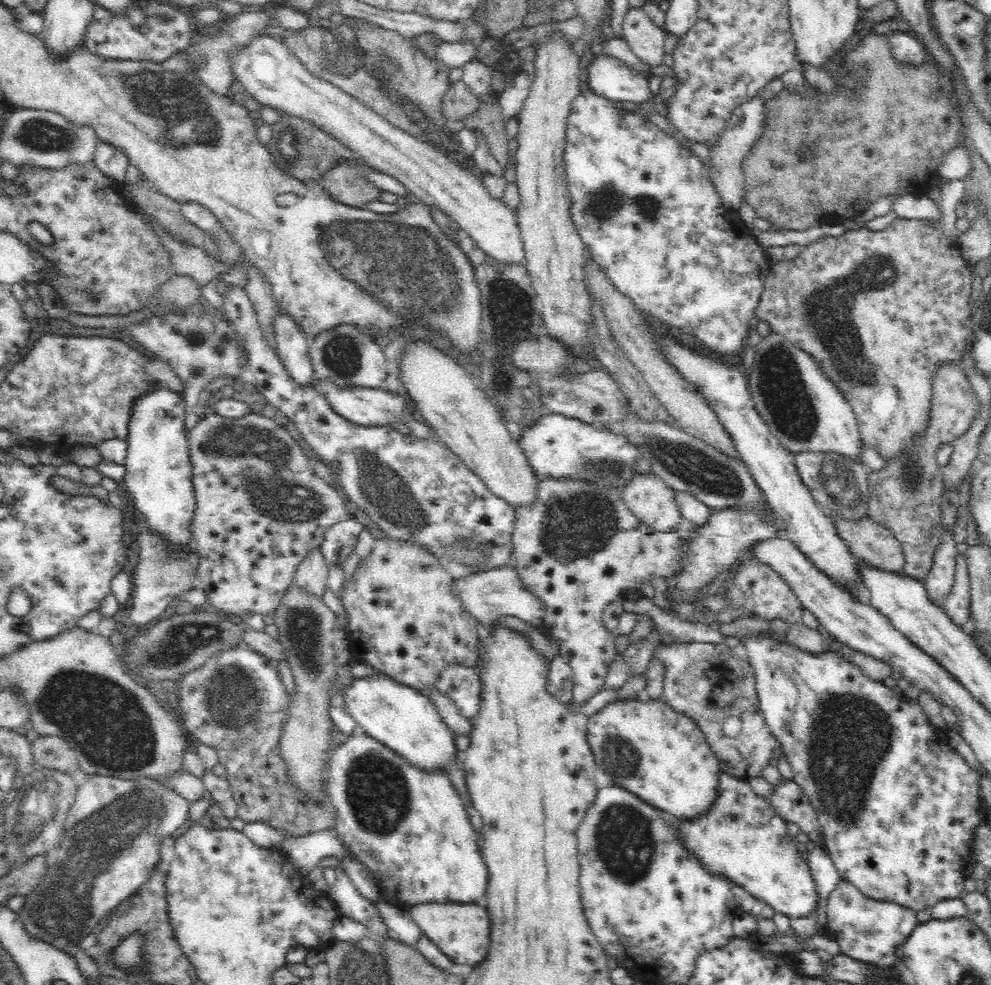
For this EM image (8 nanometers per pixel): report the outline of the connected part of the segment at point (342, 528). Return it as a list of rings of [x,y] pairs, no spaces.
[[[362,516],[350,517],[342,522],[333,524],[325,534],[324,540],[320,545],[322,553],[326,555],[326,560],[344,561],[355,549],[357,536],[363,529],[365,522]]]

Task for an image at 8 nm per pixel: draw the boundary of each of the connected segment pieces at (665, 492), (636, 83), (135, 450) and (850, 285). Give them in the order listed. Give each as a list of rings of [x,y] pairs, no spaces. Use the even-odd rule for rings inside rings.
[[[652,470],[632,474],[622,495],[634,515],[654,529],[670,531],[682,520],[676,491]]]
[[[594,55],[586,72],[588,84],[585,89],[608,100],[640,104],[653,96],[648,88],[648,76],[618,57]]]
[[[152,381],[148,390],[138,394],[132,402],[127,420],[127,447],[124,482],[135,500],[137,509],[148,516],[150,525],[162,532],[164,537],[174,543],[188,543],[190,532],[188,526],[196,508],[193,489],[193,463],[190,456],[189,431],[186,430],[187,403],[181,392],[177,392],[162,381]]]
[[[895,217],[892,224],[881,231],[875,231],[864,224],[852,230],[846,230],[840,236],[823,236],[800,246],[800,253],[791,260],[772,263],[768,272],[763,274],[763,285],[759,301],[754,309],[753,316],[765,320],[770,327],[785,334],[791,342],[810,352],[816,358],[823,370],[830,375],[830,379],[849,398],[854,414],[858,421],[861,438],[874,445],[882,456],[888,458],[896,454],[904,441],[909,441],[909,436],[914,431],[921,431],[925,425],[927,410],[930,408],[932,396],[931,376],[938,364],[942,362],[957,362],[962,364],[962,346],[967,343],[968,336],[973,332],[973,322],[968,322],[968,298],[972,288],[973,270],[971,265],[961,254],[958,242],[951,242],[937,228],[937,224],[926,225],[926,221],[908,220]]]

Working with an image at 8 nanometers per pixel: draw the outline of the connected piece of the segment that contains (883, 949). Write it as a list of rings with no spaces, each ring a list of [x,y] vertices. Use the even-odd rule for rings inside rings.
[[[845,879],[828,895],[824,914],[830,929],[827,934],[838,942],[841,954],[878,967],[894,965],[902,945],[918,923],[914,910],[896,902],[867,897]]]

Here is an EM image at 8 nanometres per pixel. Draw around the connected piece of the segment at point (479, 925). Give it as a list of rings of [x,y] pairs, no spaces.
[[[474,901],[416,903],[408,908],[416,924],[434,945],[460,964],[475,965],[486,956],[488,913],[484,906]]]

